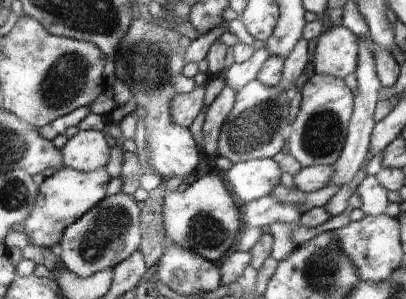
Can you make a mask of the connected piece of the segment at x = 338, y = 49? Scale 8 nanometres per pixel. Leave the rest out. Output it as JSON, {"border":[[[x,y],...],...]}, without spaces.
{"border":[[[344,25],[331,26],[318,37],[312,56],[316,73],[344,79],[357,71],[360,40]]]}

